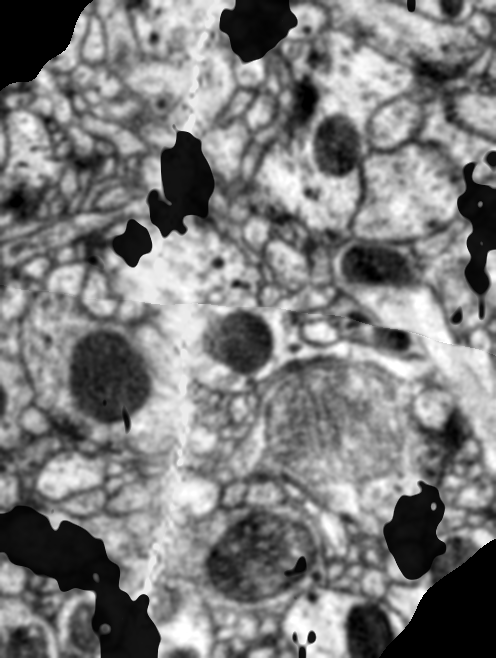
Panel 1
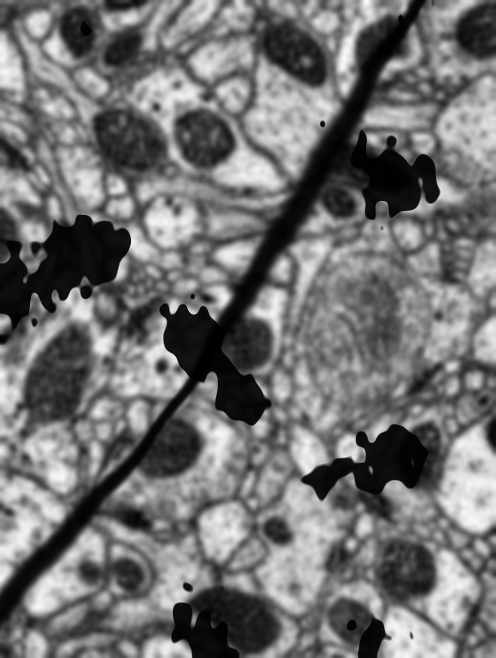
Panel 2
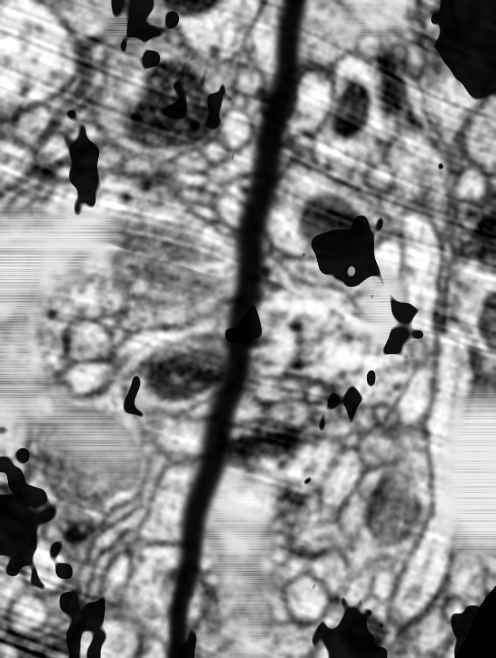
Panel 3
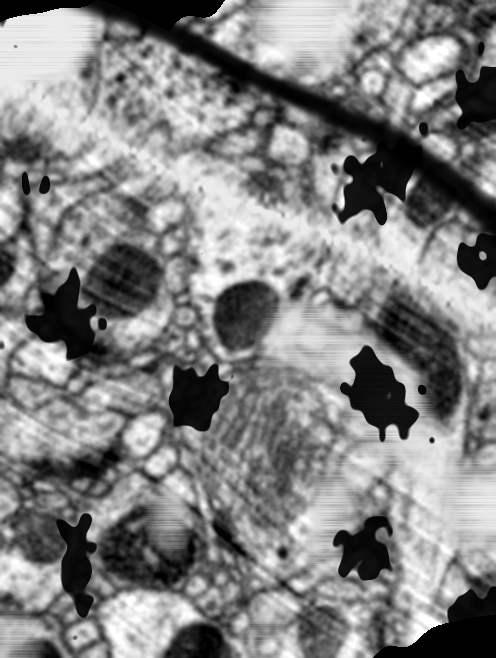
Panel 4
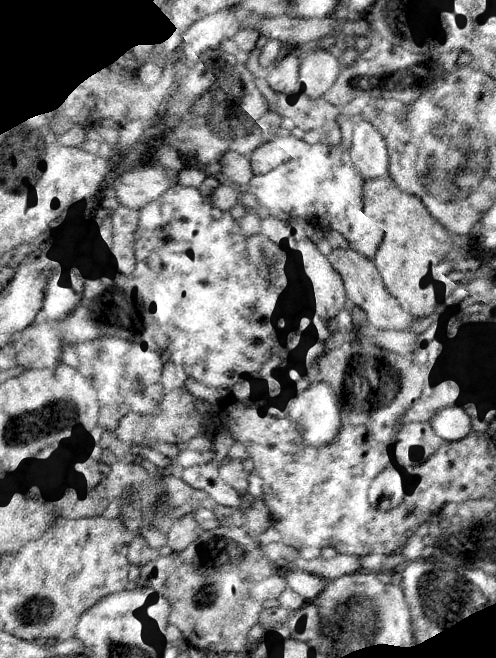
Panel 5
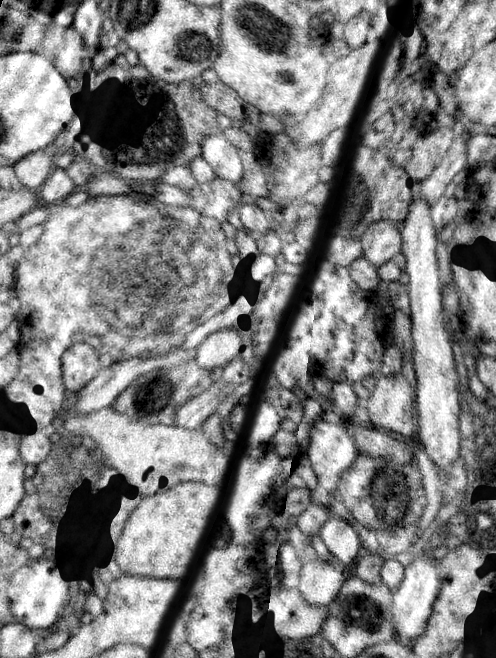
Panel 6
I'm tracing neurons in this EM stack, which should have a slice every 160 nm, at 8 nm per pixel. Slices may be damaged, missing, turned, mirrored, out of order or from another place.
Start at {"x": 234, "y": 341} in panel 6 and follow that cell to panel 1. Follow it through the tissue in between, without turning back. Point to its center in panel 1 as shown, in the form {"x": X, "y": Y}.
{"x": 320, "y": 333}

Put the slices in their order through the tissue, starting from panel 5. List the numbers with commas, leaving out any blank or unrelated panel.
5, 3, 6, 1, 4, 2

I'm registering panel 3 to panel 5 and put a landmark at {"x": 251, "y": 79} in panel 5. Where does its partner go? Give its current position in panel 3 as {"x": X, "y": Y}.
{"x": 366, "y": 549}

